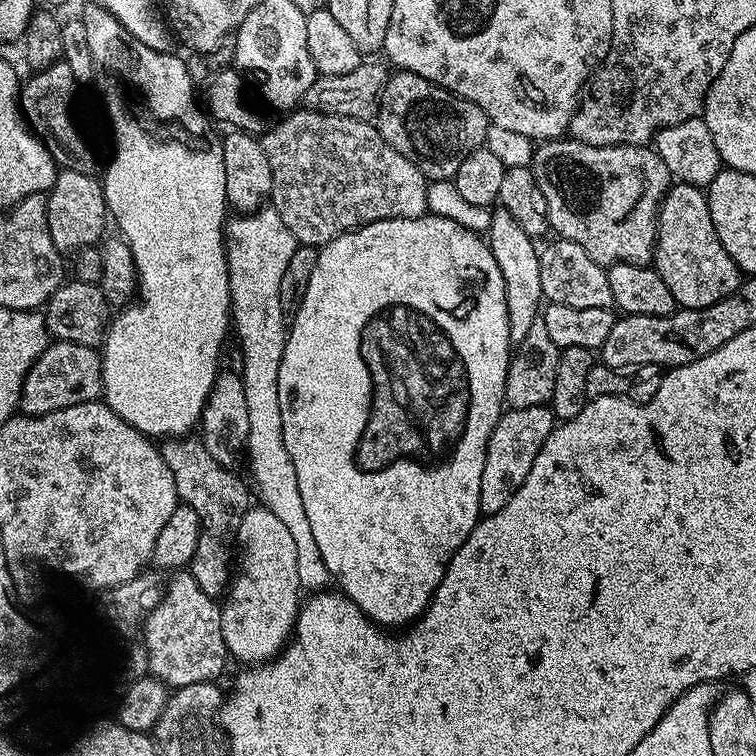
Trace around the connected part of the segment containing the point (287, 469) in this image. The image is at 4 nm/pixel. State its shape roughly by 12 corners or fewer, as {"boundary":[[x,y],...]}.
{"boundary":[[275,208],[226,224],[254,492],[305,593],[326,562],[282,438],[280,291],[298,242]]}

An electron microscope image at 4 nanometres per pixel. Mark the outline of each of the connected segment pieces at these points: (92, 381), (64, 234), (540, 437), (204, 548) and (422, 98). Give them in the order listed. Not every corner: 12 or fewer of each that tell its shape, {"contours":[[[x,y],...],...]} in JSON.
{"contours":[[[56,340],[22,382],[19,411],[100,400],[96,348]],[[76,168],[46,193],[61,254],[99,245],[110,224],[104,186]],[[508,408],[486,446],[480,510],[514,498],[554,417]],[[200,438],[165,439],[179,503],[200,519],[190,565],[202,594],[234,575],[250,488]],[[391,73],[376,129],[422,174],[452,180],[488,115]]]}

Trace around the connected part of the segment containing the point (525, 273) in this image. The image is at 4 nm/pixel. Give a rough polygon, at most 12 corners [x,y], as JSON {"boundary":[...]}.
{"boundary":[[498,206],[486,239],[506,284],[513,345],[543,303],[535,241]]}

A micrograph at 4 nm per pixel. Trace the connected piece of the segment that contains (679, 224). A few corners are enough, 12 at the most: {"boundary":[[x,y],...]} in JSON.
{"boundary":[[676,182],[654,267],[680,308],[738,290],[703,187]]}

